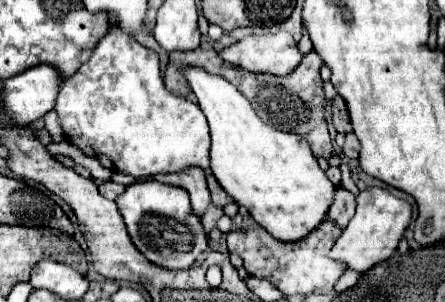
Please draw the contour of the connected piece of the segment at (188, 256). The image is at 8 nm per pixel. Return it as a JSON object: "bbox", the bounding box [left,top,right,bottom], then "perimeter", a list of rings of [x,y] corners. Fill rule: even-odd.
{"bbox":[116,180,208,270],"perimeter":[[[140,180],[126,186],[126,192],[116,198],[118,210],[124,218],[132,244],[144,254],[144,258],[156,266],[168,270],[190,268],[196,258],[208,248],[208,236],[200,218],[192,212],[190,196],[184,188],[160,184],[156,180]]]}

